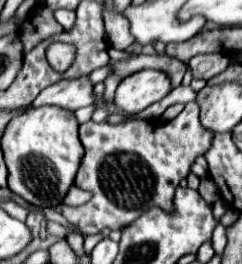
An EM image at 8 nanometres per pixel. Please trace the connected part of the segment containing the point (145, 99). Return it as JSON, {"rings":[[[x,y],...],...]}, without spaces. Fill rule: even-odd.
{"rings":[[[140,70],[126,76],[118,90],[114,104],[126,112],[138,114],[154,102],[160,102],[172,90],[170,76],[160,70]]]}

